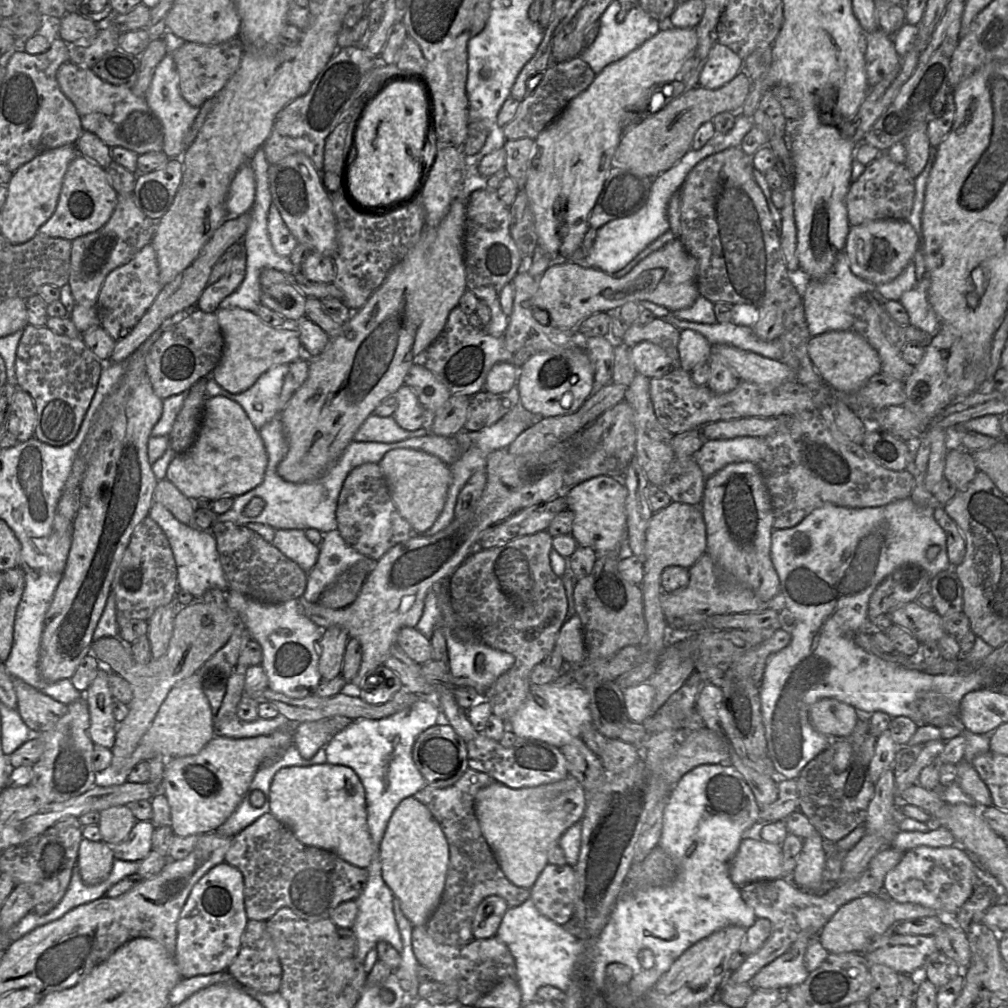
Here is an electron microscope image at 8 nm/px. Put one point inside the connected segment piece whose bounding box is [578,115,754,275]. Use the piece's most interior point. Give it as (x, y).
(618, 242)

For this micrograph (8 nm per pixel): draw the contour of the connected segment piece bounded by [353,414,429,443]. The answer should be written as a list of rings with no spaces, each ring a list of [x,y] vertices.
[[[368,416],[354,434],[354,441],[392,443],[409,438],[421,437],[429,433],[429,424],[414,431],[408,431],[396,423],[392,416]]]

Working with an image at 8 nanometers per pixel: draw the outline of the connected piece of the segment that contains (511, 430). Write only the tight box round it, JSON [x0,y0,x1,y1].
[421,402,543,536]

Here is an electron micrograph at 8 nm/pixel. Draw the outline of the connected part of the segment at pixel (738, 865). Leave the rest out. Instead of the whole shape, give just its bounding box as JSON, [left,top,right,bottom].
[729,838,783,887]

